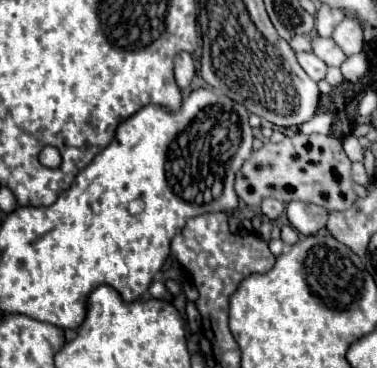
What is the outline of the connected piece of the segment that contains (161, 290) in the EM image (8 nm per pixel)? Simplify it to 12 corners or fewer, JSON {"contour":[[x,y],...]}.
{"contour":[[154,281],[149,293],[154,298],[173,300],[163,282]]}

